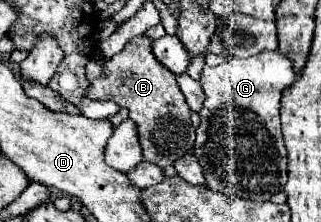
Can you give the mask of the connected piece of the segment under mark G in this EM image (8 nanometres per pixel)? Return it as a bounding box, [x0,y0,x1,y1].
[194,49,296,201]

